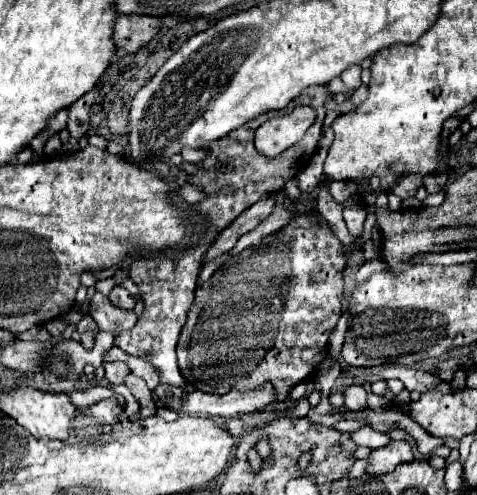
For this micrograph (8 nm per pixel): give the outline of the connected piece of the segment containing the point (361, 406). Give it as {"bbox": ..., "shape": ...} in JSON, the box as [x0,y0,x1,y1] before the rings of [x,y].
{"bbox":[344,384,368,412],"shape":[[[356,384],[348,386],[344,390],[344,406],[354,412],[366,410],[366,396],[368,396],[368,392],[362,386],[356,386]]]}

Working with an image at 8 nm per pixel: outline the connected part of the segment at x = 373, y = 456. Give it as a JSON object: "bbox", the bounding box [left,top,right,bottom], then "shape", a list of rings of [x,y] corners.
{"bbox":[366,442,412,474],"shape":[[[392,442],[384,448],[376,448],[370,452],[368,456],[368,466],[366,466],[366,472],[368,474],[386,474],[386,472],[392,472],[398,464],[402,462],[408,462],[412,460],[412,452],[410,452],[410,446],[406,442]]]}

